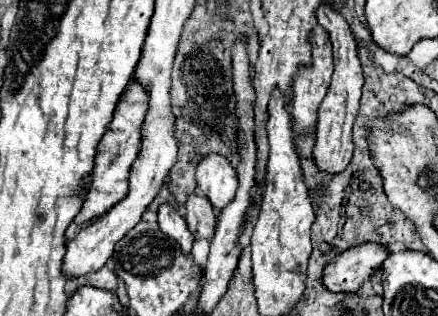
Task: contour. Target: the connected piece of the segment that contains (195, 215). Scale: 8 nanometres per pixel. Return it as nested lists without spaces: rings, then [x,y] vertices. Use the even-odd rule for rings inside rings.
[[[189,195],[185,203],[185,219],[195,239],[207,239],[207,241],[213,239],[213,231],[217,227],[217,215],[205,197]]]

